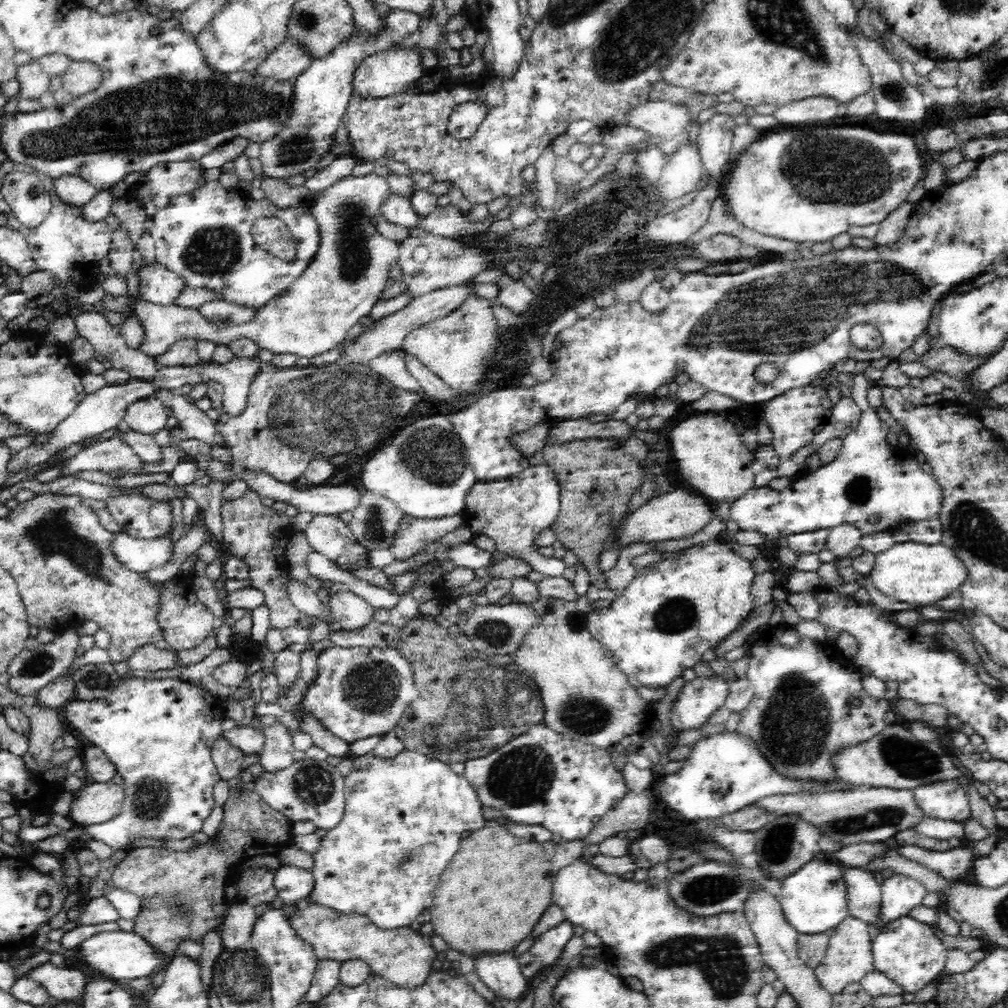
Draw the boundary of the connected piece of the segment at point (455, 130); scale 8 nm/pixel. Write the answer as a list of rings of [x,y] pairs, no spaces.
[[[479,100],[464,102],[450,113],[447,133],[454,138],[464,138],[472,134],[487,115],[487,106]]]

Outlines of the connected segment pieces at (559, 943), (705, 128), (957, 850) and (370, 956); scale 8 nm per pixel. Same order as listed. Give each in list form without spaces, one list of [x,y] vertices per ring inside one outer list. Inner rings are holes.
[[[566,920],[542,934],[524,953],[517,955],[522,975],[532,981],[544,968],[552,965],[564,952],[564,946],[574,937],[574,925]]]
[[[716,113],[699,129],[696,143],[700,151],[700,160],[713,180],[719,181],[722,177],[724,165],[731,153],[736,127],[734,117]]]
[[[962,844],[959,847],[951,848],[950,850],[944,852],[938,852],[934,850],[928,850],[922,848],[920,846],[890,846],[896,847],[904,857],[908,859],[912,859],[918,864],[922,863],[922,866],[926,866],[926,868],[932,869],[938,873],[938,875],[944,877],[944,879],[954,879],[960,880],[960,877],[964,872],[968,872],[970,867],[974,866],[974,852],[970,852],[969,844]]]
[[[308,904],[307,908],[297,910],[296,914],[290,918],[291,926],[294,927],[296,935],[303,939],[315,950],[320,961],[328,959],[343,963],[352,959],[360,959],[366,963],[372,973],[391,984],[398,985],[402,989],[418,989],[426,984],[430,978],[432,962],[436,958],[437,951],[432,947],[431,938],[423,935],[410,927],[394,928],[393,930],[383,930],[376,926],[367,916],[356,913],[344,914],[337,910],[330,909],[320,904]]]

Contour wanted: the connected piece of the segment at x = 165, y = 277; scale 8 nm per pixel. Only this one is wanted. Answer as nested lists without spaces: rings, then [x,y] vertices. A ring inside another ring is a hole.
[[[143,262],[139,268],[139,280],[139,292],[143,299],[160,306],[176,305],[178,292],[185,286],[180,276],[158,263],[148,266]]]

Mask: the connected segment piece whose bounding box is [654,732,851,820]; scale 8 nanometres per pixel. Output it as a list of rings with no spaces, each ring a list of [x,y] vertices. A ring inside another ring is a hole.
[[[737,732],[714,734],[698,740],[684,766],[673,774],[660,775],[656,783],[656,796],[668,803],[674,812],[680,812],[682,817],[690,820],[718,819],[768,796],[851,790],[839,777],[822,787],[815,782],[795,782],[780,776],[757,748],[756,742]]]

